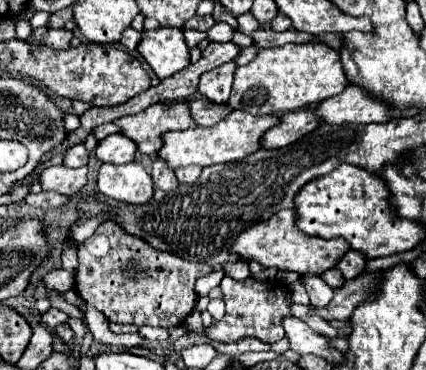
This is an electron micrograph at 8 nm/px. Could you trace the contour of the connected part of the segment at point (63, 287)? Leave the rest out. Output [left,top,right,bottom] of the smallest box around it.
[43,268,74,294]

